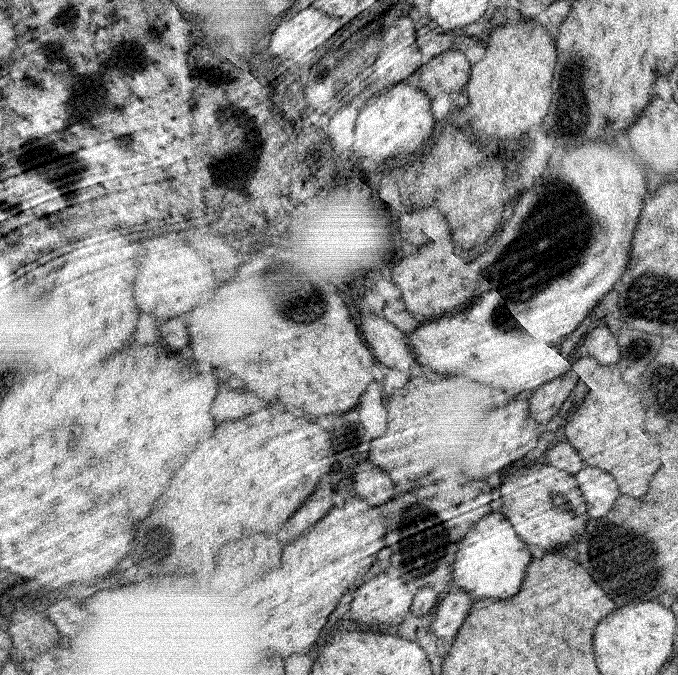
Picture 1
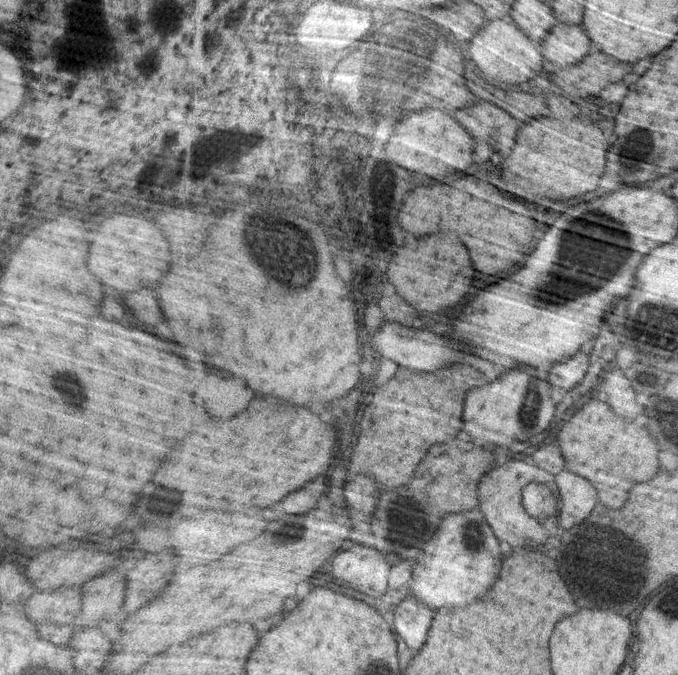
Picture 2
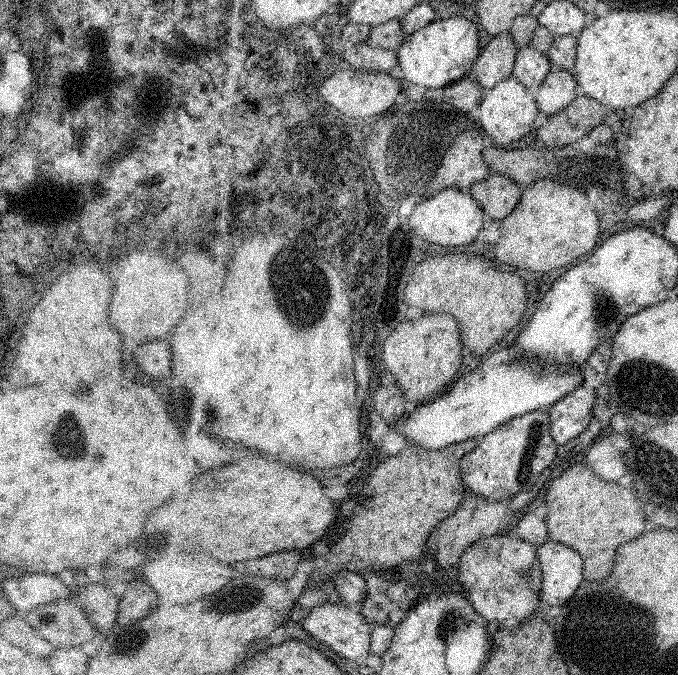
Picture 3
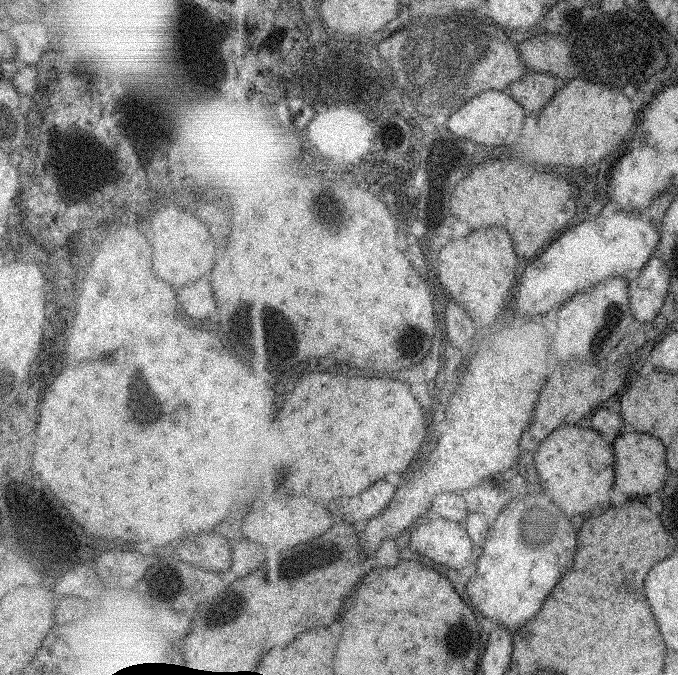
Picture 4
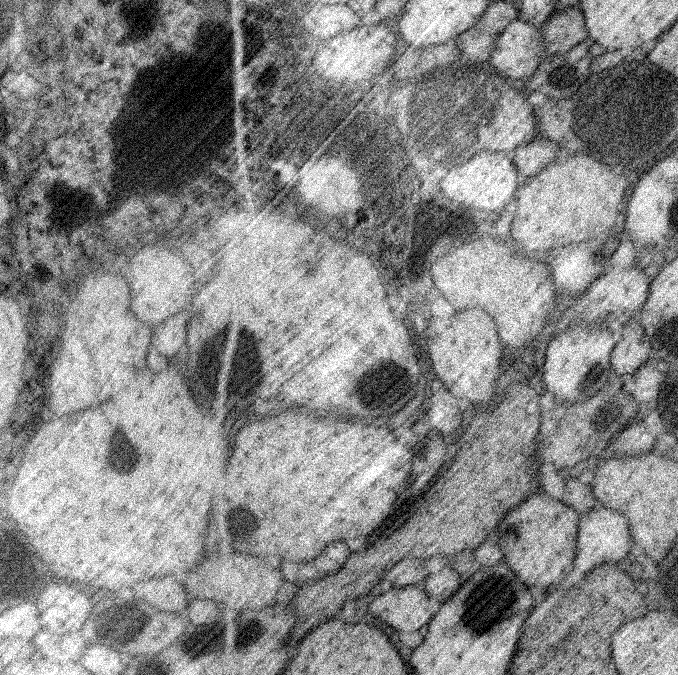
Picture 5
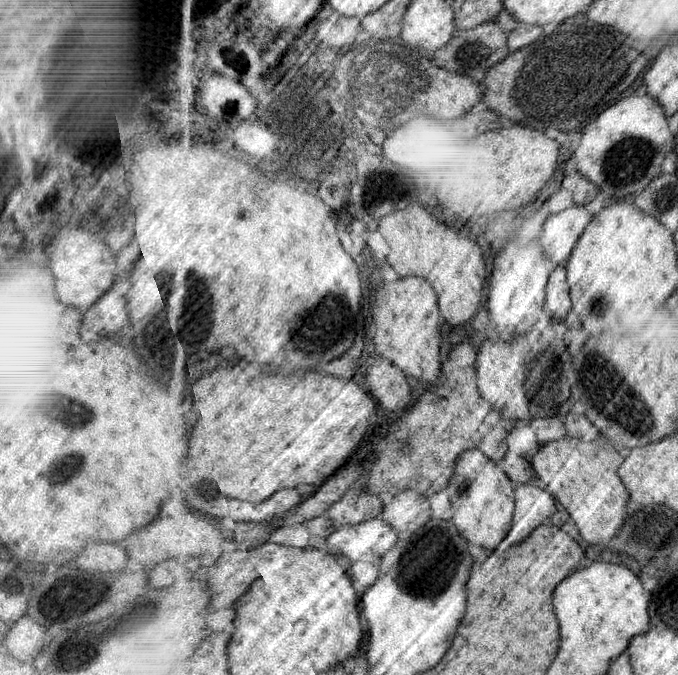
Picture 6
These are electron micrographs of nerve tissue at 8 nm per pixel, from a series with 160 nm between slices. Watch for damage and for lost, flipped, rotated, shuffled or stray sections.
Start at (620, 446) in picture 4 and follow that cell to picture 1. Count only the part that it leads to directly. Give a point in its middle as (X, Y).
(601, 489)

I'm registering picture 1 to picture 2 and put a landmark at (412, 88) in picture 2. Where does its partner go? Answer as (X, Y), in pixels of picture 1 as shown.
(379, 72)

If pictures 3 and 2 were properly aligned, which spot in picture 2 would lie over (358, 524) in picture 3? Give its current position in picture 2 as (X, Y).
(373, 449)

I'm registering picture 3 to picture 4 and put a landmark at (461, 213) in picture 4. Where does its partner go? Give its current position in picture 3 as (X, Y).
(411, 310)

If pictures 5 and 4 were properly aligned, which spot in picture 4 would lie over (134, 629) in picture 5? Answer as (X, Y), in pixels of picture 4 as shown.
(179, 582)

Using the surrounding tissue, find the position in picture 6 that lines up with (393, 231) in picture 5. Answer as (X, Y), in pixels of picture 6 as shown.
(342, 180)

